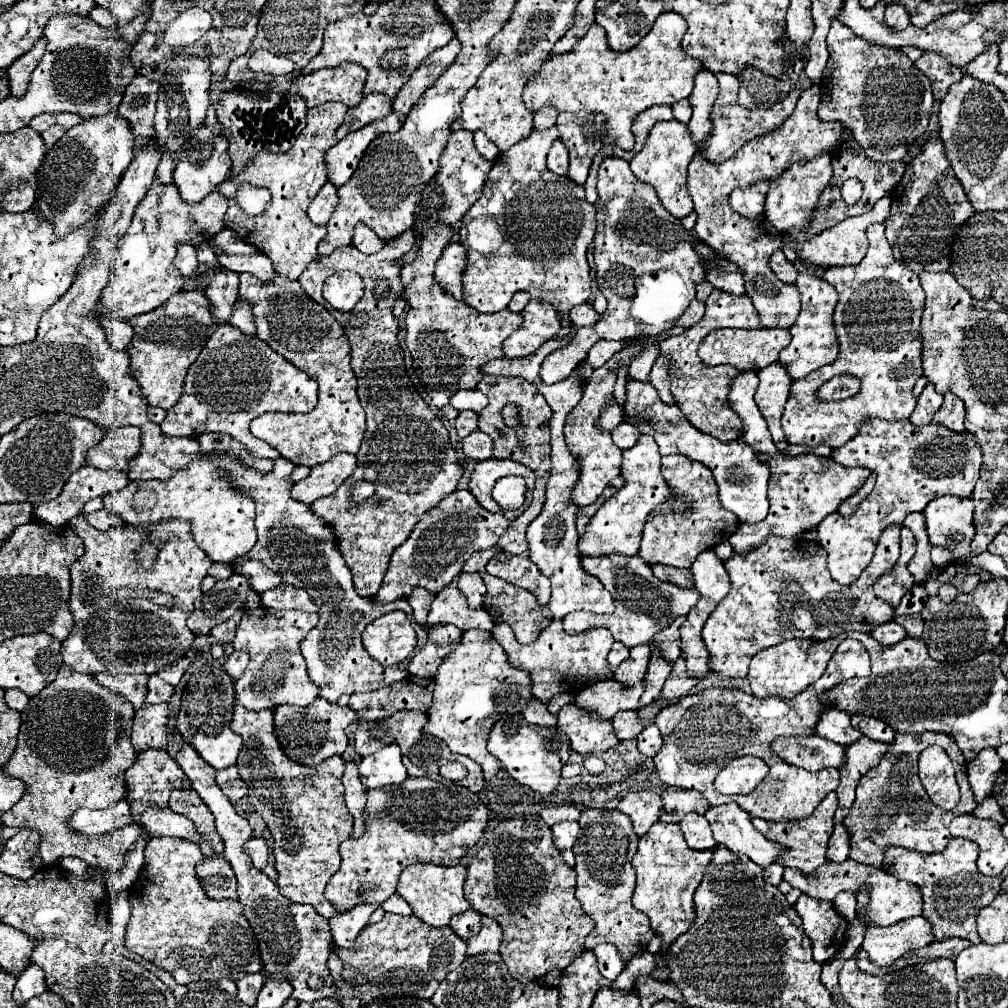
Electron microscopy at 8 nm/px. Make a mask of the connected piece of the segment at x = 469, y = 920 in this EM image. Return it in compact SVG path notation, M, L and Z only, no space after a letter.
M467 910L467 912L461 912L461 914L453 916L449 926L453 928L453 932L459 938L467 940L469 936L477 934L477 930L481 930L481 916L475 910Z

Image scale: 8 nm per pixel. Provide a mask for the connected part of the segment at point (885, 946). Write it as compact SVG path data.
M915 916L893 926L867 926L861 948L867 950L873 964L889 966L905 952L923 948L929 942L933 942L933 926L927 918Z

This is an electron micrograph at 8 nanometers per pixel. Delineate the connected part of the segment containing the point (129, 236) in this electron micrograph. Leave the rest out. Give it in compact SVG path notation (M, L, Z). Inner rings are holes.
M153 180L149 194L137 206L133 222L115 249L113 272L103 288L101 304L117 318L133 318L137 314L153 312L163 306L167 298L183 290L183 278L173 266L173 258L179 244L199 246L211 240L219 230L225 228L223 216L227 210L227 198L217 190L207 194L201 202L189 204L179 196L177 186Z

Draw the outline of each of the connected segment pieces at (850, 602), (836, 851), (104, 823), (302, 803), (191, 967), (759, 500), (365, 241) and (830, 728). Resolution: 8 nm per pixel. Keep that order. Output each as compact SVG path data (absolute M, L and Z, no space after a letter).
M887 526L875 546L875 556L869 566L861 572L857 582L851 586L841 586L829 576L827 554L817 542L805 542L803 538L767 538L759 548L749 554L733 554L725 562L725 570L731 578L729 594L719 602L715 612L707 618L703 626L703 642L711 654L711 668L727 678L745 678L749 670L749 660L759 650L775 646L791 638L815 638L829 640L841 632L857 630L871 634L879 624L893 620L893 608L873 594L873 582L887 572L899 558L899 530L901 526Z
M837 824L833 830L833 836L829 840L827 858L831 862L845 862L847 854L849 854L849 832L843 824Z
M115 802L111 808L102 810L77 810L71 816L73 830L81 834L103 834L119 830L133 822L129 802Z
M235 704L231 728L243 736L243 748L237 758L237 768L239 768L241 780L249 788L247 796L275 838L273 854L275 854L275 870L279 874L279 880L277 880L279 892L293 902L311 904L325 918L335 916L337 910L323 896L323 890L325 890L329 878L341 866L339 844L345 838L349 838L353 832L353 816L349 814L345 800L343 800L343 784L341 784L341 778L345 772L343 758L333 756L333 758L327 758L325 762L319 762L317 766L305 766L305 764L293 762L291 758L285 758L285 750L281 750L281 744L277 742L277 736L273 732L273 710L271 708L261 710L261 712L249 712L241 704Z
M151 838L147 842L145 864L139 872L137 882L129 890L131 920L125 932L125 946L131 952L167 970L177 980L177 984L189 984L195 980L221 980L221 978L237 982L245 974L261 970L257 938L247 918L243 916L243 906L239 900L215 902L207 898L195 874L195 864L201 860L205 860L205 856L201 854L195 842L181 838Z
M627 382L627 402L623 406L624 421L631 422L641 430L641 434L651 434L659 446L659 452L665 454L683 454L691 460L697 460L705 464L719 486L719 500L721 506L727 508L729 512L737 514L741 522L747 524L757 524L765 520L767 510L769 510L769 500L767 500L767 482L769 482L769 468L757 458L757 454L743 442L743 440L733 440L733 442L721 442L709 434L699 432L691 422L683 416L681 408L677 404L669 406L661 402L657 396L657 390L645 382Z
M357 224L355 226L355 234L353 234L353 246L357 250L361 250L363 254L373 254L373 252L379 252L383 248L383 240L377 238L377 234L373 234L373 230L369 230L367 226L363 224Z
M825 710L817 722L817 734L833 740L841 746L849 746L857 742L863 734L851 726L851 716L845 714L845 710Z

